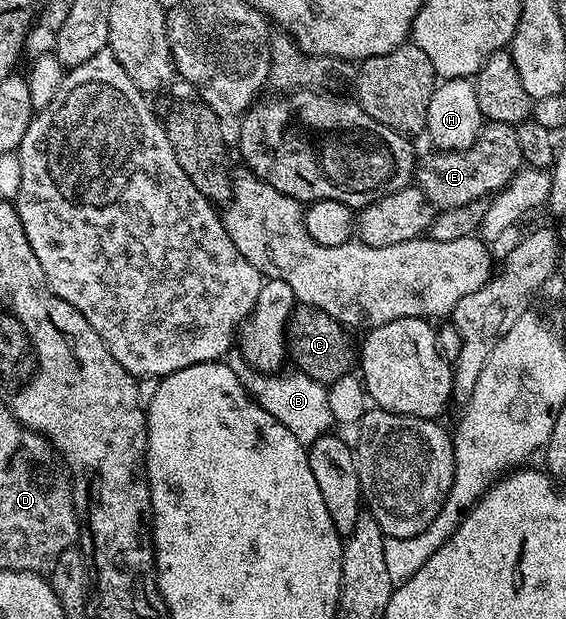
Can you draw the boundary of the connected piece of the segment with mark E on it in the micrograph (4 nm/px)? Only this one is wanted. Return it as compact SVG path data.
M486 123L482 127L475 142L470 148L459 152L433 150L430 156L420 157L419 163L415 168L415 184L420 188L422 194L428 198L430 204L438 209L447 209L453 207L467 206L468 203L476 200L485 200L490 194L497 194L523 167L521 151L519 150L519 138L517 129L511 124Z

